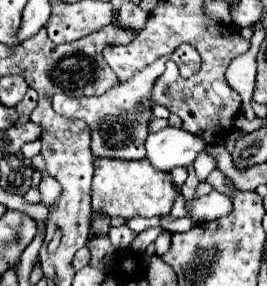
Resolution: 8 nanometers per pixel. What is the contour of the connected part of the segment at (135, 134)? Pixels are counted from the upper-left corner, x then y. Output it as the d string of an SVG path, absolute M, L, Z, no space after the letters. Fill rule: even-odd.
M180 45L174 55L166 55L160 57L158 61L154 61L150 67L142 69L140 73L136 73L130 81L126 83L118 83L116 87L112 87L108 93L100 95L100 97L68 97L66 93L58 93L54 97L54 111L60 113L76 113L78 119L84 119L90 129L92 129L92 157L100 159L124 159L124 161L134 161L134 159L144 159L146 149L144 149L144 141L148 137L148 121L152 117L150 113L150 91L154 81L164 73L164 63L168 59L178 59L178 69L180 73L188 73L194 75L200 69L200 55L192 45Z

